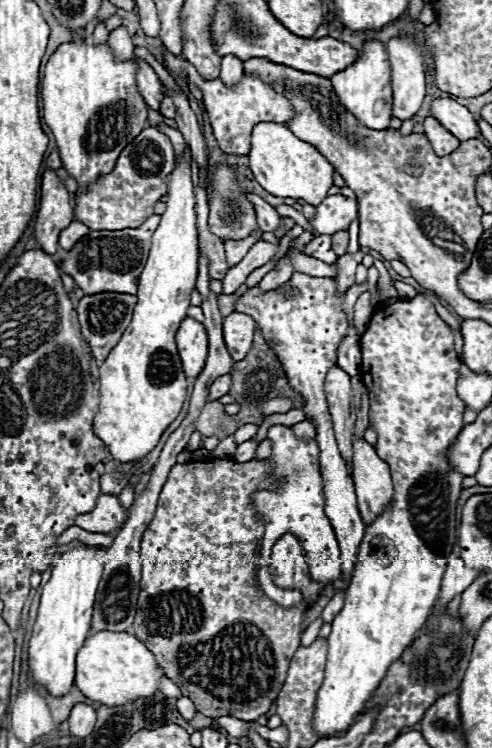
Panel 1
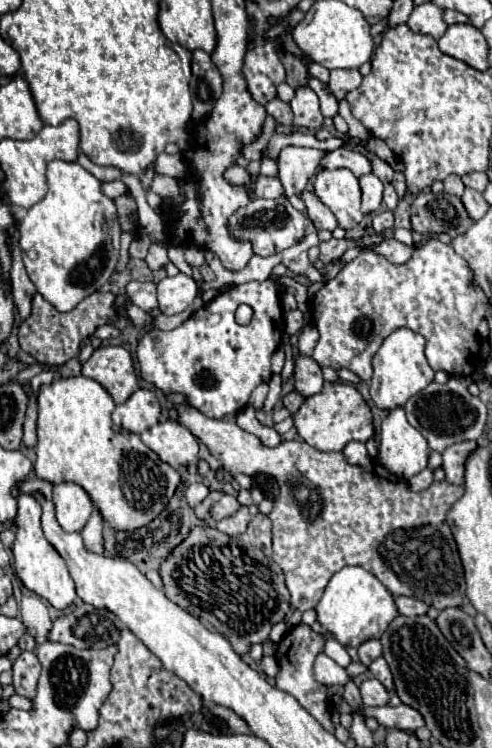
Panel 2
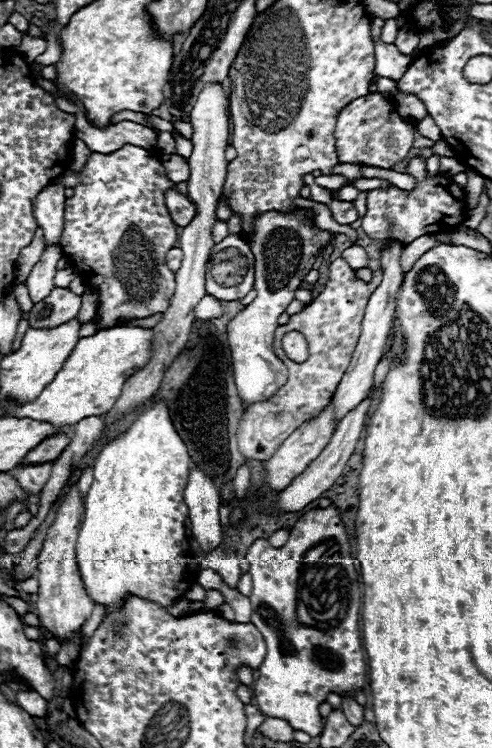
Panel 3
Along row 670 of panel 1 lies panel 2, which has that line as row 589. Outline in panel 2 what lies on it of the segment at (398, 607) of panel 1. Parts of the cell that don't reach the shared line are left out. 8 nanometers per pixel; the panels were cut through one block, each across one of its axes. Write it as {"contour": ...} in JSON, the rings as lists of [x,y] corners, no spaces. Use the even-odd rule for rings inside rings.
{"contour":[[[344,566],[330,578],[324,596],[316,606],[316,614],[324,632],[330,632],[342,646],[358,648],[370,638],[380,638],[388,624],[398,616],[398,610],[392,594],[374,574],[358,566]]]}

